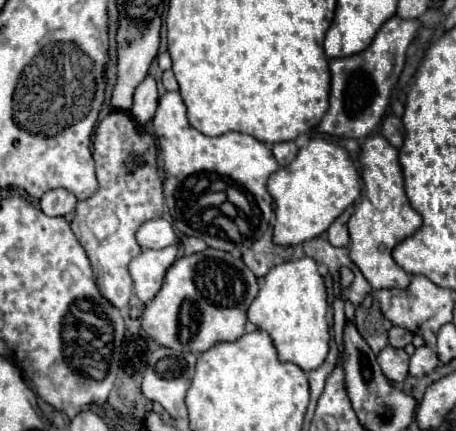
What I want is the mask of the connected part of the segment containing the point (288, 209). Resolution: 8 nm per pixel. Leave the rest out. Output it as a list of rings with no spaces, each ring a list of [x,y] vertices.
[[[312,138],[308,146],[300,148],[296,160],[278,168],[268,178],[268,192],[274,198],[274,236],[280,246],[296,246],[312,240],[328,230],[328,226],[360,196],[360,174],[354,168],[348,152],[324,138]]]

